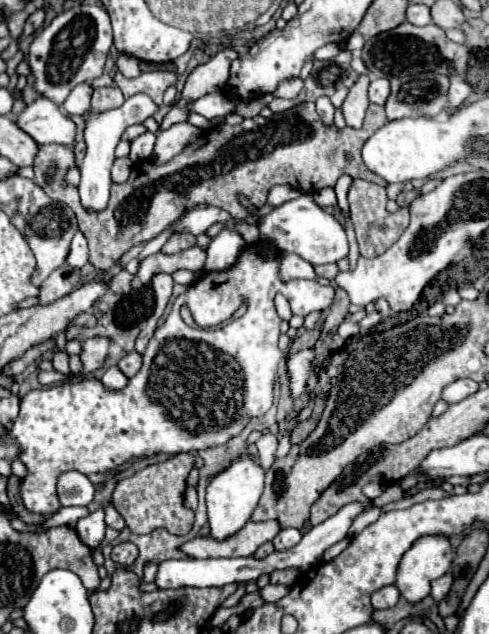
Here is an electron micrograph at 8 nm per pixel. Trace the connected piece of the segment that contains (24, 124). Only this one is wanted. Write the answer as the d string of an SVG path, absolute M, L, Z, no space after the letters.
M46 97L36 99L20 113L18 127L26 131L36 143L72 145L76 137L74 121Z

